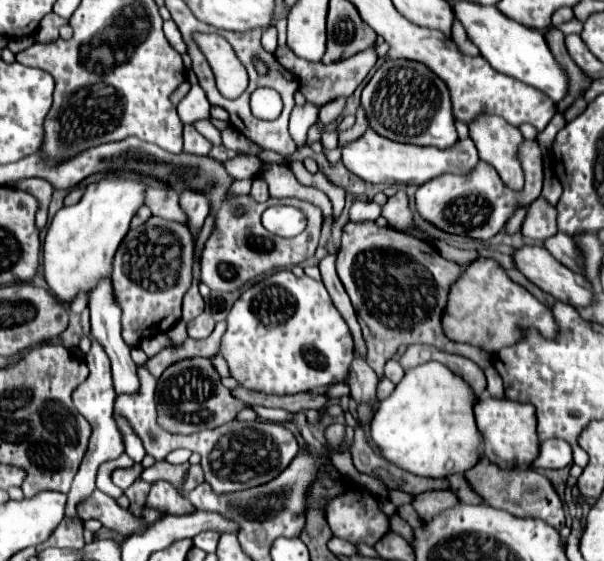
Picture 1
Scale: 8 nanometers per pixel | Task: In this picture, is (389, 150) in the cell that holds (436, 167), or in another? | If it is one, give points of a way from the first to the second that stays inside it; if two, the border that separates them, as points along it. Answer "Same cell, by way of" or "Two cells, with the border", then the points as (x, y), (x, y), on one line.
Same cell, by way of (436, 164)

